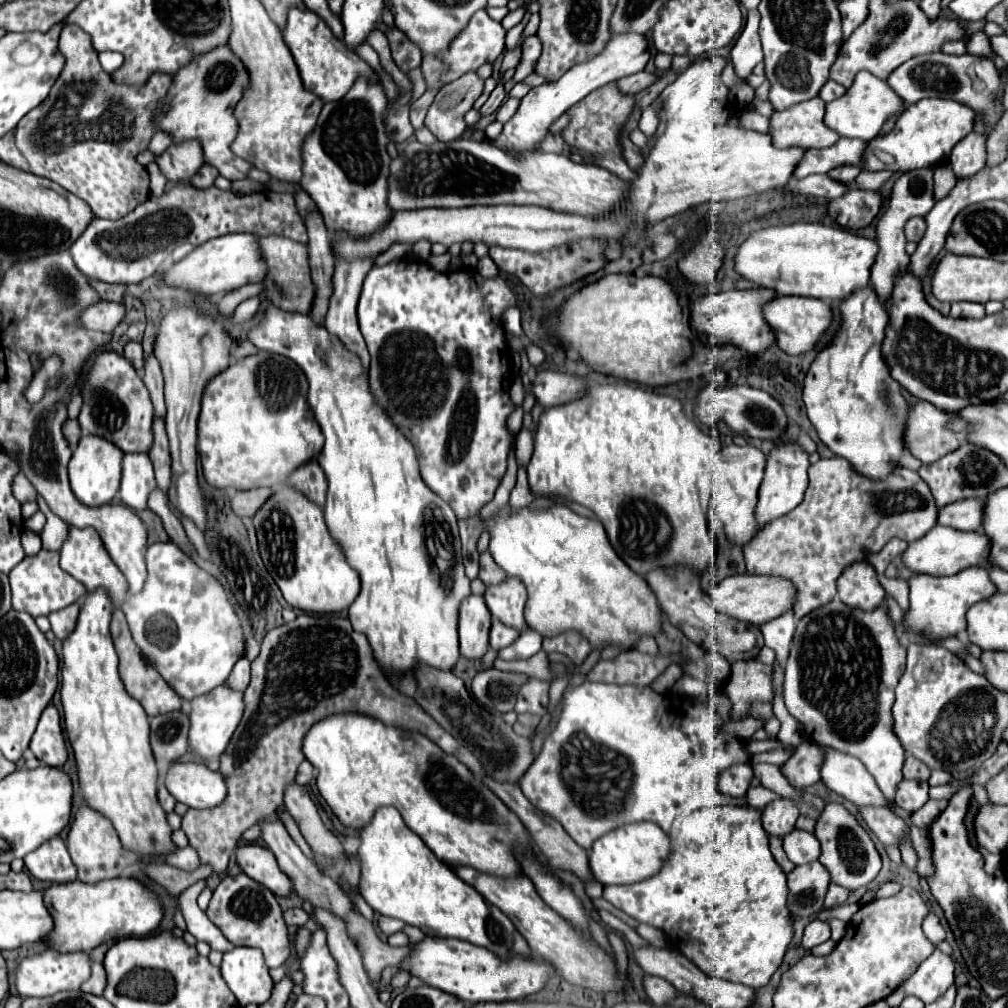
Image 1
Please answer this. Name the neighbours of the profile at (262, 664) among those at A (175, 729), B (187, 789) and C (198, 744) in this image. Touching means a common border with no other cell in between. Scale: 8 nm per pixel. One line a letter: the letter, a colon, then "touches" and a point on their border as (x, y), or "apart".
A: apart
B: touches (221, 802)
C: touches (237, 726)

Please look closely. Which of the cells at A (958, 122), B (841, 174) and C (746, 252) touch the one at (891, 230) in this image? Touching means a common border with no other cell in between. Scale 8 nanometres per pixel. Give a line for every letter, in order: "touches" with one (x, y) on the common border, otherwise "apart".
A: touches (918, 168)
B: apart
C: touches (874, 262)

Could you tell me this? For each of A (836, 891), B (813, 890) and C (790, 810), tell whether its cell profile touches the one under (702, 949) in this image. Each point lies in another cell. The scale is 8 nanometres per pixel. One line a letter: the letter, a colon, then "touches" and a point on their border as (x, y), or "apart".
A: apart
B: touches (787, 897)
C: touches (762, 825)

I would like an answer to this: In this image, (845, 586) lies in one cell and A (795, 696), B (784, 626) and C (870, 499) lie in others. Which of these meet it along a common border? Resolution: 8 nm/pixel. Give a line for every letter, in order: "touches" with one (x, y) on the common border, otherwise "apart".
A: touches (857, 608)
B: apart
C: touches (842, 571)

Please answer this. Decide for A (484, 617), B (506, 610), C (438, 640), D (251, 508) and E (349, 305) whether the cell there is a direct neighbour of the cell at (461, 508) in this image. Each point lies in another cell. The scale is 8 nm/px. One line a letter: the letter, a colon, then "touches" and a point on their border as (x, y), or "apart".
A: apart
B: apart
C: touches (414, 448)
D: apart
E: touches (358, 323)

